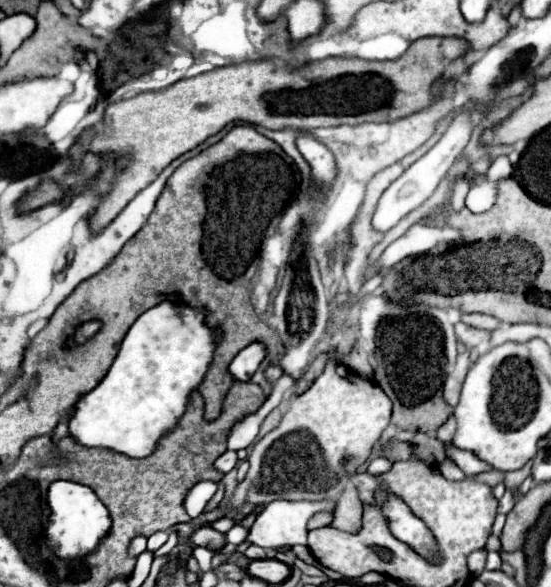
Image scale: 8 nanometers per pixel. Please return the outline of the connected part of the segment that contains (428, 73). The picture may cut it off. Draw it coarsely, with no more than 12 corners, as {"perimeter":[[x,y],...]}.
{"perimeter":[[467,41],[301,71],[245,61],[107,105],[69,149],[125,159],[99,235],[179,155],[233,121],[395,121],[467,71]]}

